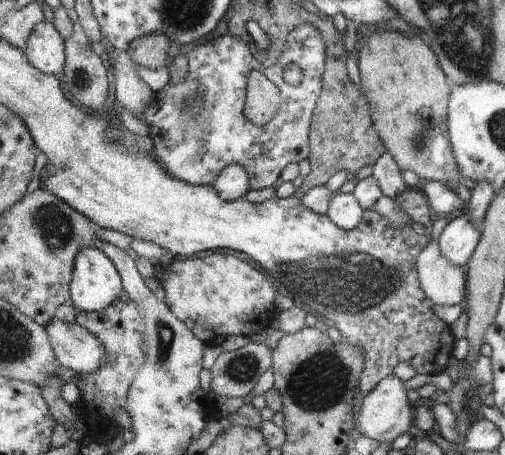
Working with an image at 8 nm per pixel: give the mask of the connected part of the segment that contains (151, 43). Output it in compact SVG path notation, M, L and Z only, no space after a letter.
M155 31L153 33L145 33L138 37L126 49L129 53L128 57L143 67L161 67L167 66L168 51L171 49L171 41L167 39L165 33Z

